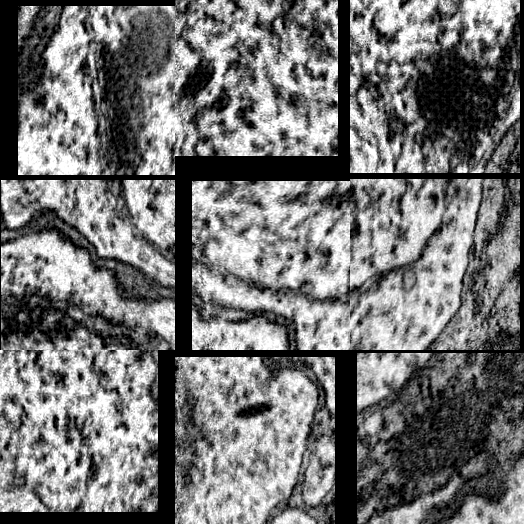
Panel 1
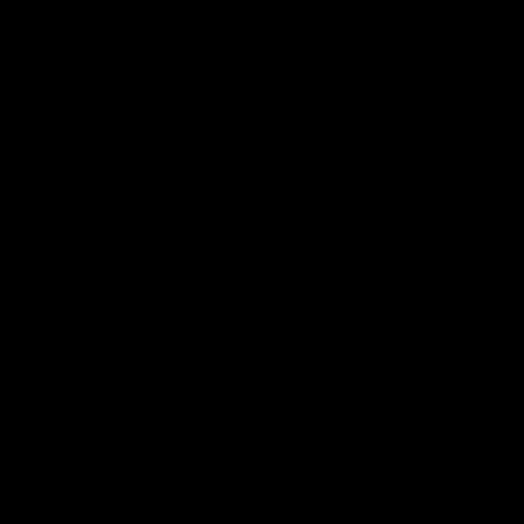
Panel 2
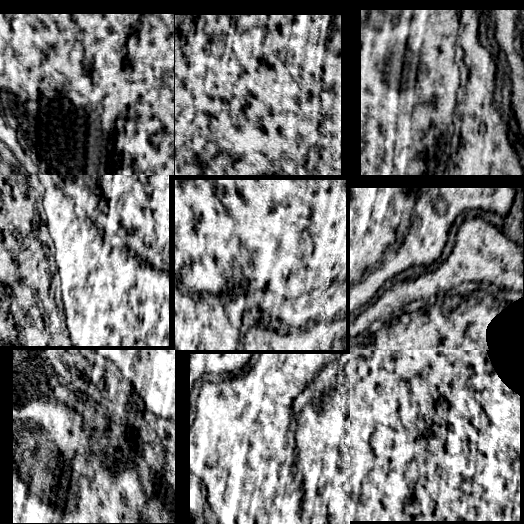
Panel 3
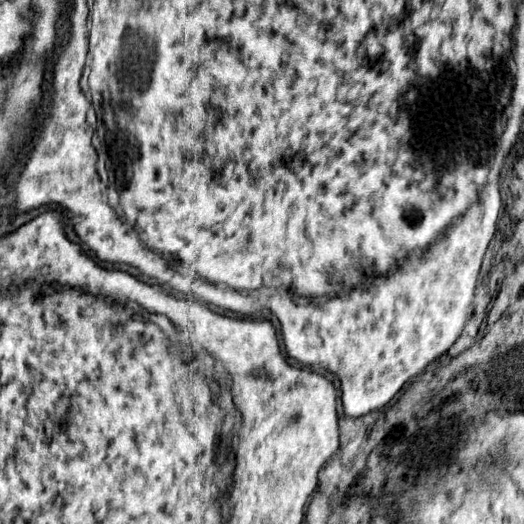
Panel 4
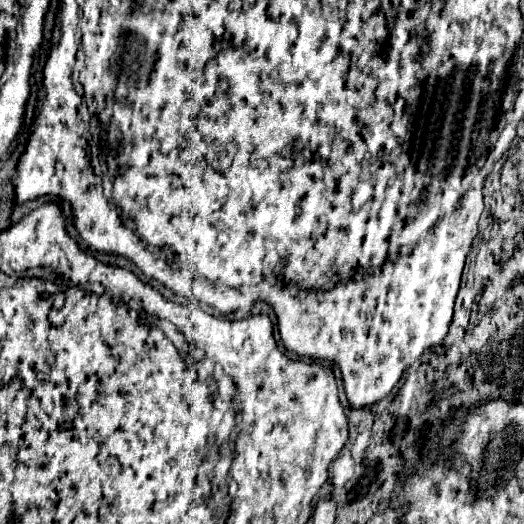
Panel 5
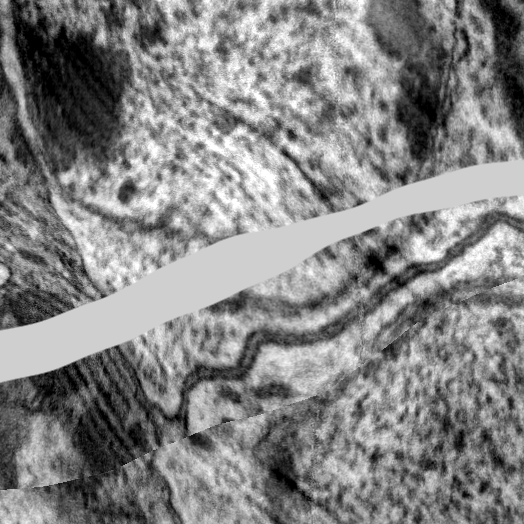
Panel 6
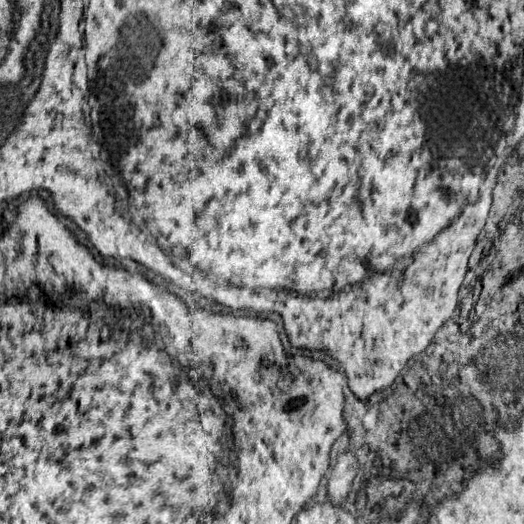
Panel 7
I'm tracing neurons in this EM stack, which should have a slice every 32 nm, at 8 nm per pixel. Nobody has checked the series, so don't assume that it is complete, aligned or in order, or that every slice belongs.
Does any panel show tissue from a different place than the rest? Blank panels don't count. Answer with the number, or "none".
none

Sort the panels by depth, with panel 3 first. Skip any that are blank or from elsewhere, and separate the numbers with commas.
3, 5, 4, 6, 7, 1

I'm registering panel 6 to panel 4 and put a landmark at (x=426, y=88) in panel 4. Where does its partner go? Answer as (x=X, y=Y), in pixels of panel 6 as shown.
(x=103, y=63)

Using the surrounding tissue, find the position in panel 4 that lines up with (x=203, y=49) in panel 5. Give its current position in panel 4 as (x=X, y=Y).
(x=196, y=48)

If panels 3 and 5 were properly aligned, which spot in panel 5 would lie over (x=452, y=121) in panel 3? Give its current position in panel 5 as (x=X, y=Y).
(x=90, y=118)

